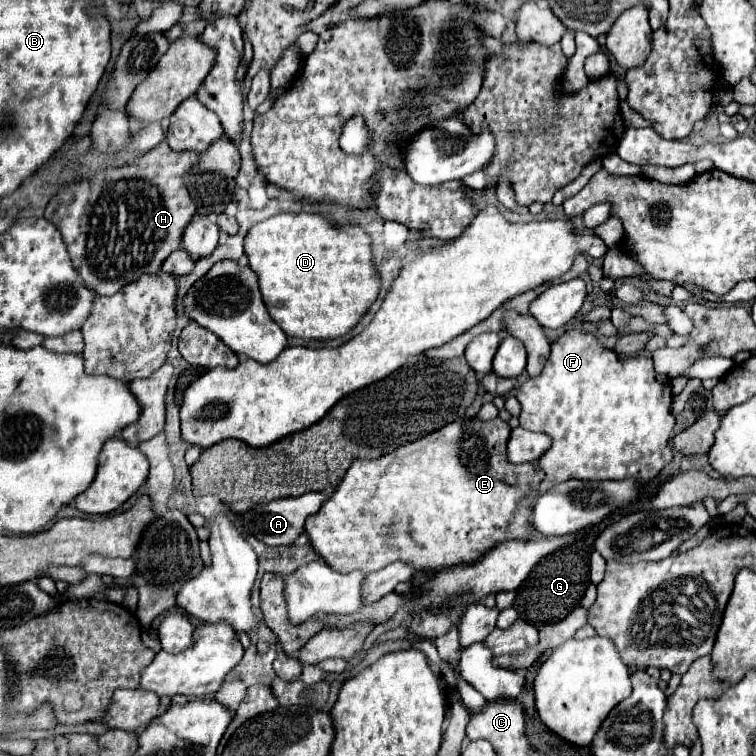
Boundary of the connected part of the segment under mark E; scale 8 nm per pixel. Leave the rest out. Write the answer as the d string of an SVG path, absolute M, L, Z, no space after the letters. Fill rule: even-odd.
M494 418L490 422L482 422L482 420L468 420L468 422L452 422L448 426L444 426L442 430L436 430L408 446L400 446L396 448L392 454L386 454L384 458L378 460L358 460L352 462L352 466L348 468L346 476L342 478L342 482L338 484L336 492L332 492L332 496L322 504L322 508L310 516L306 520L306 534L310 538L312 548L320 554L320 558L324 562L328 562L328 566L332 566L332 570L336 572L352 572L352 570L362 570L362 572L378 572L382 568L386 568L392 562L406 562L416 570L442 570L442 568L450 568L456 564L474 564L478 562L486 552L490 552L492 548L496 548L502 542L508 540L530 540L536 536L534 526L530 524L530 516L528 514L516 514L518 508L532 508L538 500L538 486L544 480L544 472L536 470L534 466L526 466L526 464L510 464L506 460L506 442L510 436L510 426L500 420Z

